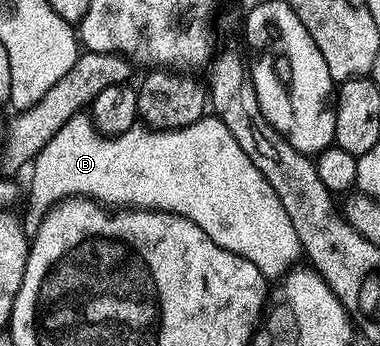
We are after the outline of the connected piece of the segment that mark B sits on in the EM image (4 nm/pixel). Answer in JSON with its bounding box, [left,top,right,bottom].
[22,114,302,278]

